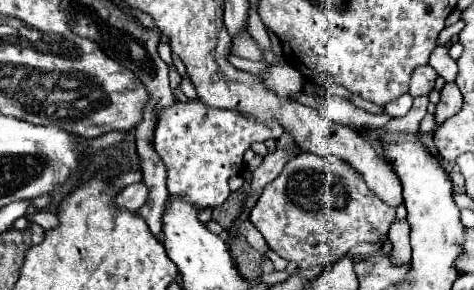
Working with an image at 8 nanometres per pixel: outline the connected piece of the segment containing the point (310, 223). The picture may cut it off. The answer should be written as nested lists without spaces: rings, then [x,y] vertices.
[[[301,152],[291,158],[283,172],[263,190],[261,198],[249,212],[249,220],[263,234],[273,252],[289,262],[295,262],[301,270],[307,270],[313,266],[335,264],[361,242],[385,242],[389,226],[395,222],[395,210],[391,210],[385,202],[379,202],[379,198],[367,190],[363,176],[347,166],[347,162]]]

